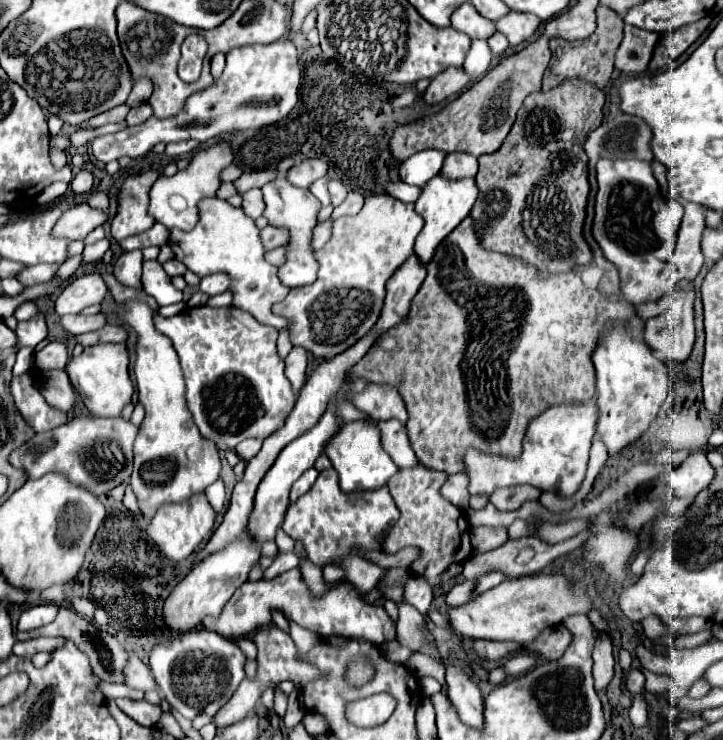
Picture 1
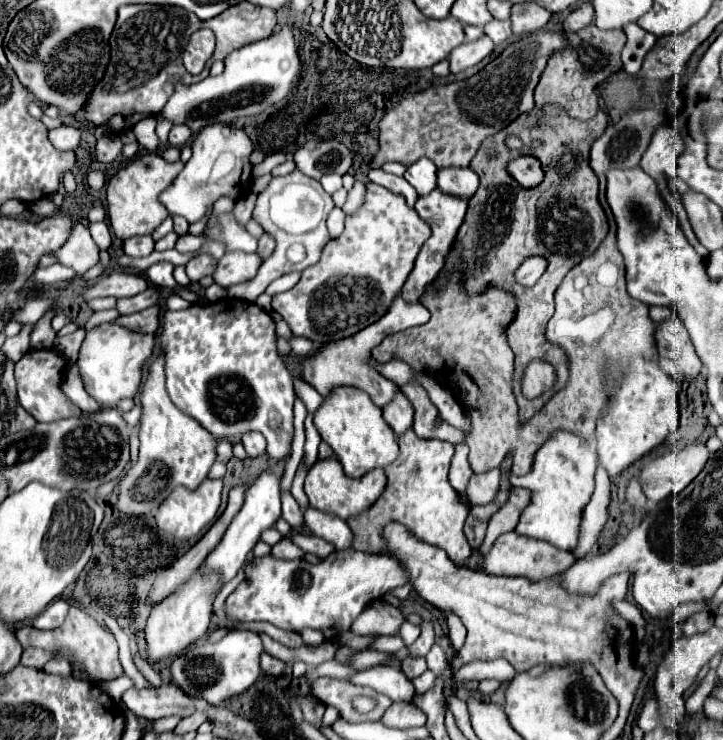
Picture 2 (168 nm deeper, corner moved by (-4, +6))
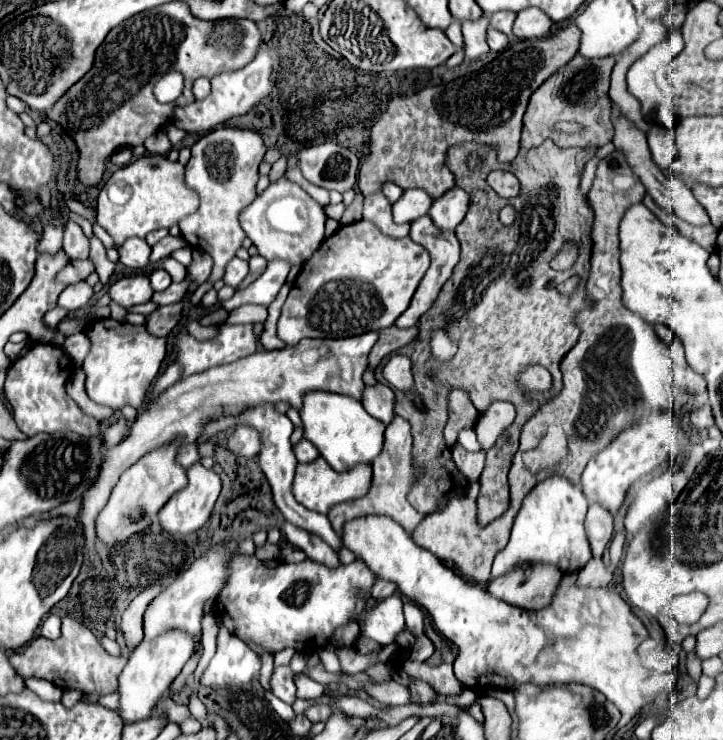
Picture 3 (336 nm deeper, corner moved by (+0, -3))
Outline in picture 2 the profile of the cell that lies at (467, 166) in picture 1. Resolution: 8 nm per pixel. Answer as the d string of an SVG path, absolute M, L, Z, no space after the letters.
M449 167L437 173L439 177L439 189L447 191L453 197L459 199L471 199L479 187L479 177L467 169L457 169L457 167Z

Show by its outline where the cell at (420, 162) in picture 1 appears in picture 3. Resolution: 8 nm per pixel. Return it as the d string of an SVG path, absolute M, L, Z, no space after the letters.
M409 188L393 204L393 220L413 222L413 220L417 220L429 212L431 202L433 202L433 198L423 188Z

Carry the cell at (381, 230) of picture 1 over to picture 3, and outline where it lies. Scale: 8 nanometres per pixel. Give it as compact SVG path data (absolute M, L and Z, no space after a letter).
M359 220L357 224L341 226L331 238L321 244L321 248L297 276L281 308L277 334L283 342L295 346L303 338L349 338L393 326L393 322L407 310L427 268L429 252L421 244L413 242L411 236L391 238L383 234L371 220Z

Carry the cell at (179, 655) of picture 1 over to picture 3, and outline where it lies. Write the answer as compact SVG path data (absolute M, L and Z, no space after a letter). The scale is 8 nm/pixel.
M221 628L217 636L217 652L203 670L199 682L205 688L245 686L259 676L259 670L259 656L227 628Z

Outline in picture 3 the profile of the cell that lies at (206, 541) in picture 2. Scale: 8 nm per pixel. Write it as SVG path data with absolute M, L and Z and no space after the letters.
M151 586L147 590L143 590L141 594L137 594L133 598L129 608L125 610L123 620L121 620L121 628L125 632L125 642L127 642L129 650L133 650L143 640L143 614L145 614L145 608L151 604L151 600L161 590L163 590L161 586Z

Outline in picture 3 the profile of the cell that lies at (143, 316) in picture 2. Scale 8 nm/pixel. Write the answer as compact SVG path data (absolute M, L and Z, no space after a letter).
M181 302L177 304L169 304L169 306L161 306L155 312L151 312L147 316L147 332L153 336L167 336L171 332L171 328L179 322L181 316Z

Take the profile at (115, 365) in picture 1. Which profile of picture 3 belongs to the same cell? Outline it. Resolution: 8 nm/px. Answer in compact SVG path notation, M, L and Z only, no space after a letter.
M113 318L93 320L83 328L83 332L91 340L91 352L83 362L83 370L87 374L87 396L113 410L119 410L125 404L141 408L145 394L165 358L165 338L149 336L143 326L123 324Z

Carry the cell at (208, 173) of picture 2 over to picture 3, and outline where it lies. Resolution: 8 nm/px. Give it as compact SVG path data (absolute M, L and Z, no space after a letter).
M215 128L213 132L209 132L207 136L199 138L193 148L191 148L191 160L185 166L185 184L197 192L199 196L199 208L197 212L185 216L179 222L181 228L181 236L193 246L193 248L205 248L205 252L209 252L215 260L213 266L213 280L221 280L223 272L225 272L225 264L235 256L237 248L241 246L245 232L239 224L239 214L243 208L247 208L253 200L255 200L255 184L257 184L257 170L259 164L263 160L265 154L265 146L259 134L251 132L251 130L239 130L239 128Z

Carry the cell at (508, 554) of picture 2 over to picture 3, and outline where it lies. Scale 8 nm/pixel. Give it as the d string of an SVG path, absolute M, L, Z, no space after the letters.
M521 564L511 572L489 580L493 596L521 608L537 610L549 604L563 572L551 564Z

